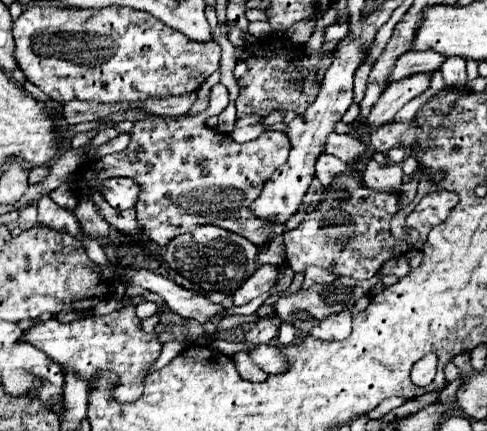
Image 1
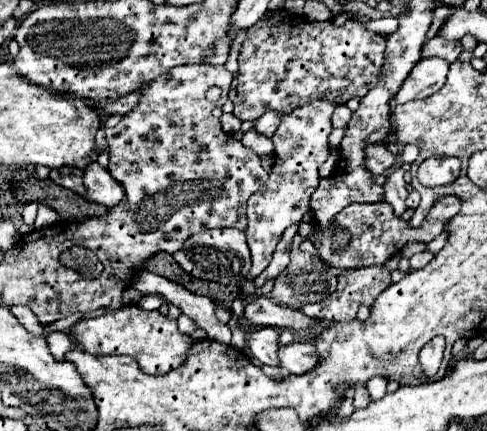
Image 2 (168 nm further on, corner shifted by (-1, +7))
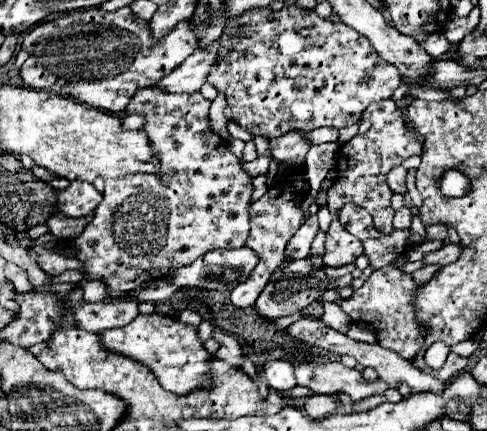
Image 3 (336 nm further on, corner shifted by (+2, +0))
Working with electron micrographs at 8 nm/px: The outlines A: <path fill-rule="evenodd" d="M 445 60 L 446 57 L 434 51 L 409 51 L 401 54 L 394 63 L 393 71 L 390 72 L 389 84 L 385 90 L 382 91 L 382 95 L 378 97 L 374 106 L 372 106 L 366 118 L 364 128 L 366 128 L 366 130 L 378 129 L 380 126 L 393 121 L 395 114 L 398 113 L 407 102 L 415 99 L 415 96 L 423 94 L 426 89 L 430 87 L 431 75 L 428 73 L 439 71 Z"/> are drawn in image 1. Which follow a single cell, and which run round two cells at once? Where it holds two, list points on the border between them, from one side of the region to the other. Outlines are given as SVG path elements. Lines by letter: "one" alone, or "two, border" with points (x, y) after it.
A: two, border (427, 73), (415, 73), (389, 83)

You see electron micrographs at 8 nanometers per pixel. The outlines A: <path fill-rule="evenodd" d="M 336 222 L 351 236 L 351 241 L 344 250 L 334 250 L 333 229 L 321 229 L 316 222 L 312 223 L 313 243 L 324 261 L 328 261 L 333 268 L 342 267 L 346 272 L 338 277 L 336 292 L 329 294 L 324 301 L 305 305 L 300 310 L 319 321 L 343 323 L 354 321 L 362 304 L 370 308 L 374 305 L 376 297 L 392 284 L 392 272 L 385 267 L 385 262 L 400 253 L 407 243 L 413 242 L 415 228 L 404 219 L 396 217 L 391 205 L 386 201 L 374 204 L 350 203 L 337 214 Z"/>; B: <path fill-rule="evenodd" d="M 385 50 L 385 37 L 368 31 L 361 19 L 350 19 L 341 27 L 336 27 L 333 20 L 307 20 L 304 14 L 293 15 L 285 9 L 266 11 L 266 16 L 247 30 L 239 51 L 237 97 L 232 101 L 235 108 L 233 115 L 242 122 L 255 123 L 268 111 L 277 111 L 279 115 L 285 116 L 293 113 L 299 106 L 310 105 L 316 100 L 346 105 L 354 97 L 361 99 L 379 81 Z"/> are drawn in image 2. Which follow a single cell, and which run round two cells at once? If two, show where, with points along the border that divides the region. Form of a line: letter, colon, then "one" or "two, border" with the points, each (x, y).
A: two, border (384, 264), (351, 267), (346, 270)
B: one

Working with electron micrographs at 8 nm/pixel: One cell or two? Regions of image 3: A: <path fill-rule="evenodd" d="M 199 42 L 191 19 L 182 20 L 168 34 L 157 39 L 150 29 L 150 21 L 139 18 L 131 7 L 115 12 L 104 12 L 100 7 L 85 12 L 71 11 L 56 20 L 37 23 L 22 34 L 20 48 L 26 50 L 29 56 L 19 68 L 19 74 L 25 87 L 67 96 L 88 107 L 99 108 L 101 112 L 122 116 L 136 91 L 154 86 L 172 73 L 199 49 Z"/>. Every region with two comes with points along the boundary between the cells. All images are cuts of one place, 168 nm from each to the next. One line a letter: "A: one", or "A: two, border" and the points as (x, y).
A: one

